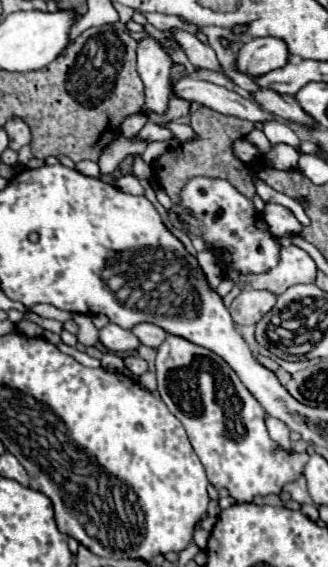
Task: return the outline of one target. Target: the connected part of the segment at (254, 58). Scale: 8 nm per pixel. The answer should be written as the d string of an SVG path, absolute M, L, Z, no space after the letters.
M267 36L247 40L237 56L237 66L249 76L259 76L275 68L283 68L289 62L289 48L285 40Z

